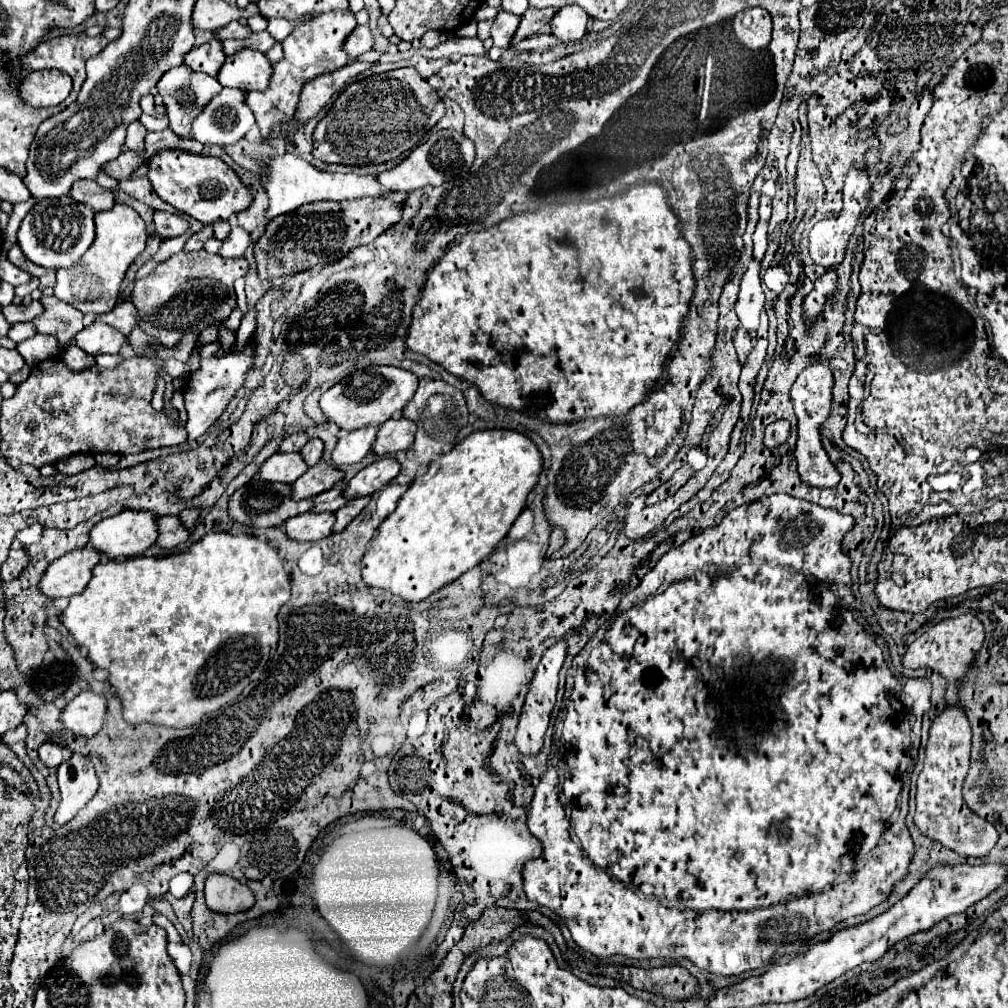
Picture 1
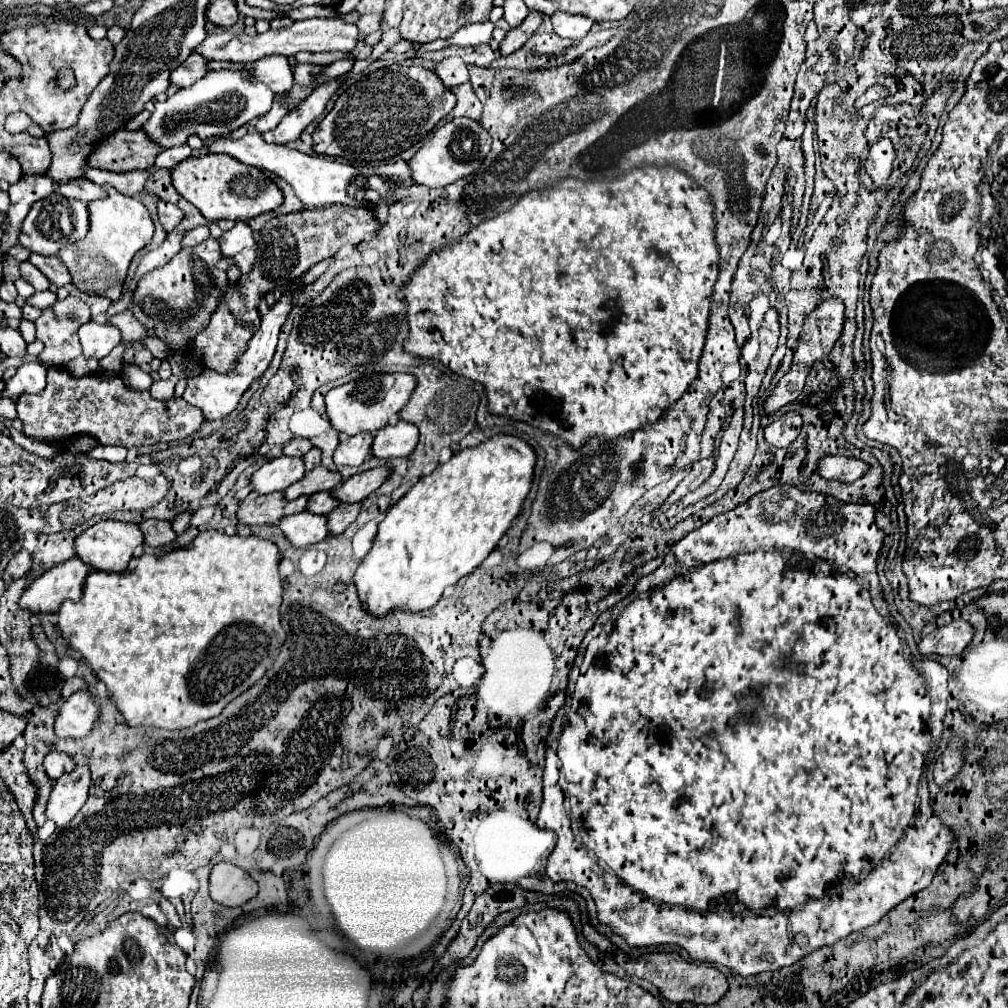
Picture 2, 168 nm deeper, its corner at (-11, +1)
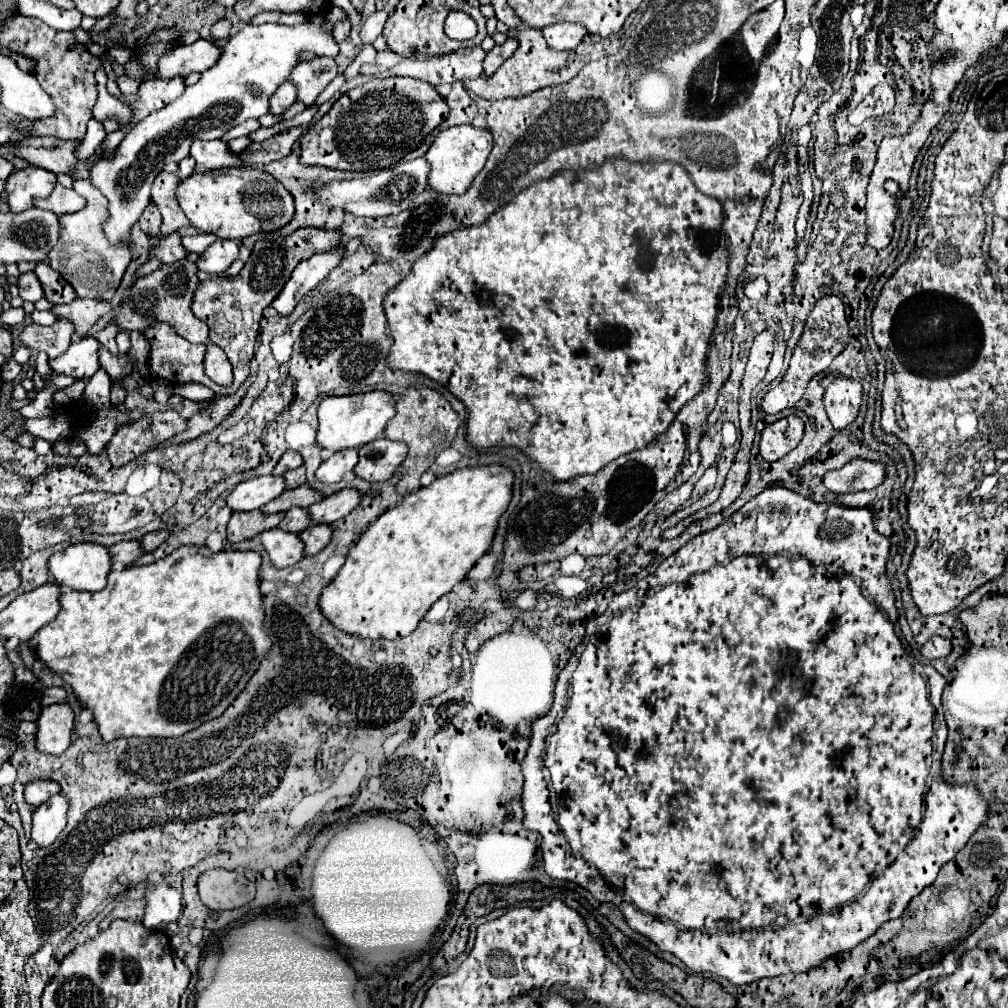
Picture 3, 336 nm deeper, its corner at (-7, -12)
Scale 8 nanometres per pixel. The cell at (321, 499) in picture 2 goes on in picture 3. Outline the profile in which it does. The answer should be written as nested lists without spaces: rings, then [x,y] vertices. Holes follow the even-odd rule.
[[[292,507],[286,511],[286,517],[280,521],[278,529],[284,529],[284,531],[290,531],[290,533],[300,533],[304,531],[308,525],[310,525],[310,515],[306,509],[300,509],[300,507]]]

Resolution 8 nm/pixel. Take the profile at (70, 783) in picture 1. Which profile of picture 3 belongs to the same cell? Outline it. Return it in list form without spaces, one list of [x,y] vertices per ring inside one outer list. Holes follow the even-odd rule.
[[[52,795],[48,803],[42,803],[40,807],[36,807],[30,841],[36,843],[36,847],[52,845],[64,829],[66,811],[68,811],[68,799],[64,799],[64,795]]]

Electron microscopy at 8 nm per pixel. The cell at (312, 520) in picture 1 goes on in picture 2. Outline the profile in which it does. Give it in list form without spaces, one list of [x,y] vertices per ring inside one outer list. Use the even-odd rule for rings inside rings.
[[[300,512],[294,516],[286,516],[280,520],[278,528],[298,548],[306,548],[310,544],[322,542],[324,538],[330,536],[328,518],[322,514],[312,514],[312,512]]]

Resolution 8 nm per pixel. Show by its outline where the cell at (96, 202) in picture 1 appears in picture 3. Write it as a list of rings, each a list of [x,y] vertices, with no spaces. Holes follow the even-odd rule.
[[[58,183],[48,199],[34,199],[34,205],[40,209],[48,209],[56,215],[64,215],[80,211],[80,207],[84,207],[84,199],[80,199],[80,195],[76,195],[74,189],[66,189]]]

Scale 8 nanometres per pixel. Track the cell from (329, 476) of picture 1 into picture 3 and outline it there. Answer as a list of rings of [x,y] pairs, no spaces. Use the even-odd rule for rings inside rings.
[[[304,484],[300,487],[284,491],[280,497],[272,499],[272,503],[264,505],[260,511],[262,511],[264,515],[268,515],[268,513],[288,511],[290,507],[294,506],[308,508],[310,505],[320,502],[320,499],[322,499],[322,493],[320,491],[314,490]]]

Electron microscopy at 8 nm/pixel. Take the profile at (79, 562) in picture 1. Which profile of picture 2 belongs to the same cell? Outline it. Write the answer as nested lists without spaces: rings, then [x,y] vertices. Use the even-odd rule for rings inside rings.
[[[78,556],[60,562],[26,588],[20,606],[30,608],[32,612],[58,612],[62,602],[78,602],[82,598],[84,582],[90,572],[92,566]]]

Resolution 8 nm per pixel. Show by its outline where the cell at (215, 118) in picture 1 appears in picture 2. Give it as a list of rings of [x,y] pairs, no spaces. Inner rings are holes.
[[[210,70],[200,82],[190,86],[190,90],[178,90],[166,102],[156,102],[156,110],[144,124],[144,132],[166,148],[172,148],[184,144],[190,134],[198,134],[204,140],[208,136],[236,130],[264,116],[270,110],[272,100],[274,92],[268,86],[250,80],[250,76],[244,72]]]

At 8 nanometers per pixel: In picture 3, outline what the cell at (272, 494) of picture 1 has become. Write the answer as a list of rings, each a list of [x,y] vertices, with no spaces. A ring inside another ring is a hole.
[[[260,511],[232,513],[232,517],[228,521],[228,529],[226,529],[228,531],[226,541],[238,543],[244,539],[252,539],[252,537],[260,535],[260,531],[274,529],[282,517],[284,517],[284,513],[272,513],[272,515],[264,515]]]

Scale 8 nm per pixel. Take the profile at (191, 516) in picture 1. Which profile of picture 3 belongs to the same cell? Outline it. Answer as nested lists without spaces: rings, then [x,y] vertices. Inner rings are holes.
[[[152,531],[152,533],[146,533],[142,539],[140,539],[140,547],[144,553],[148,551],[154,551],[160,543],[164,543],[164,539],[170,535],[170,531]]]

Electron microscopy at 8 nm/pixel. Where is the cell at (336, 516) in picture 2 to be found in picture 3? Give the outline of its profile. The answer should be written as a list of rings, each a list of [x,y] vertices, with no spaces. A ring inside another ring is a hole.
[[[310,525],[300,533],[304,543],[304,555],[316,555],[328,545],[328,537],[332,535],[330,525]]]

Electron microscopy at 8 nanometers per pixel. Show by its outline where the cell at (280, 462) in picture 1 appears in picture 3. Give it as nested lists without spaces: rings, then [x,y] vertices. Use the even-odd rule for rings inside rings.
[[[276,475],[252,477],[238,483],[226,497],[226,507],[232,511],[254,511],[276,499],[284,491],[284,479]]]

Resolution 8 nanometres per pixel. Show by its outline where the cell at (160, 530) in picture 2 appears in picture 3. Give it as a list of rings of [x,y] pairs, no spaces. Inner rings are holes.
[[[120,541],[120,543],[112,545],[108,551],[110,551],[110,557],[112,557],[112,563],[116,563],[116,561],[132,563],[142,553],[138,541]]]

